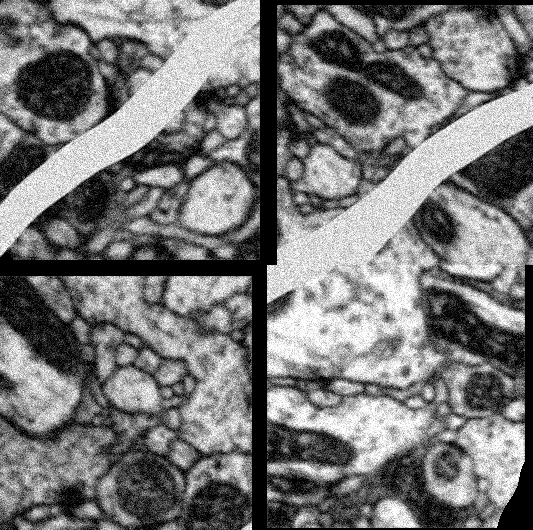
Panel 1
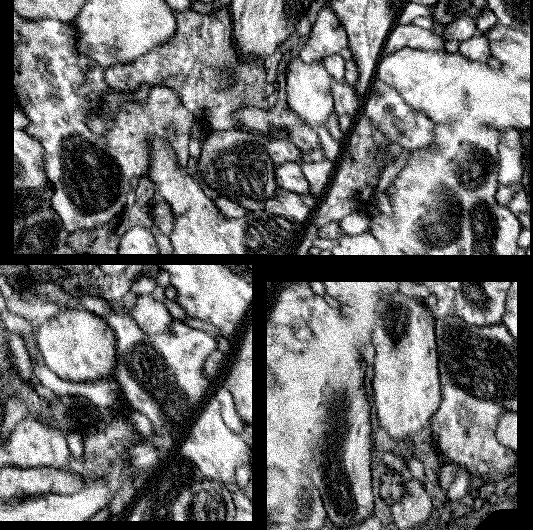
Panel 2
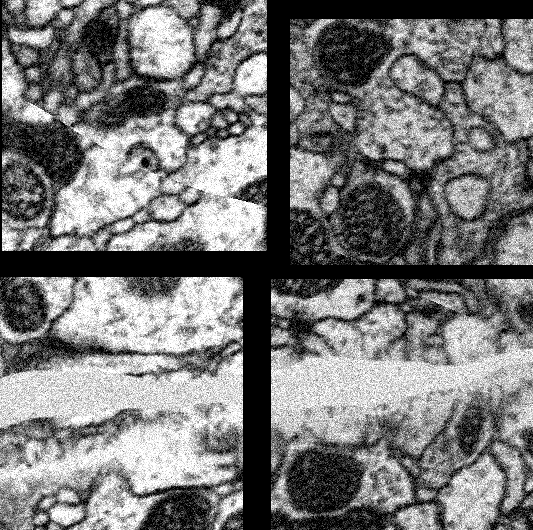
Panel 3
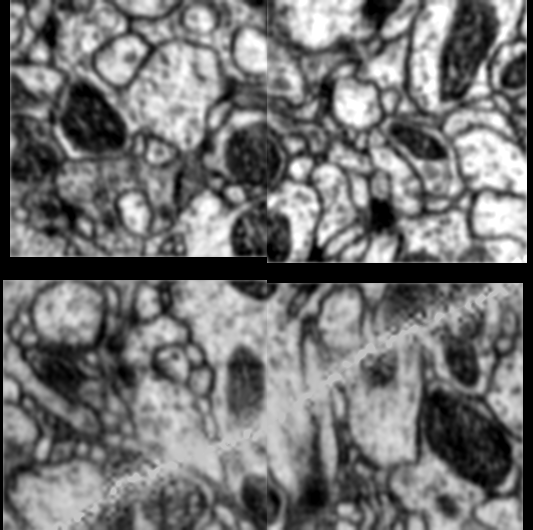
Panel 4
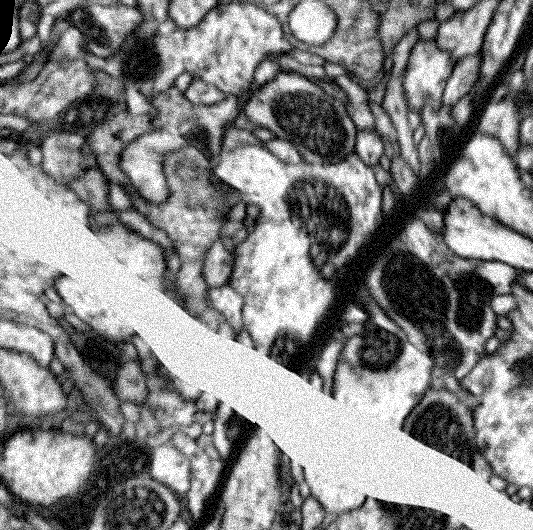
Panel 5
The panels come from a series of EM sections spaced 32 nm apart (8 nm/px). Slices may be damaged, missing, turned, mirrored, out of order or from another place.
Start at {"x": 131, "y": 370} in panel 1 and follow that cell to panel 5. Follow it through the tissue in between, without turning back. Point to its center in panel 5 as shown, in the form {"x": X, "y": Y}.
{"x": 426, "y": 72}

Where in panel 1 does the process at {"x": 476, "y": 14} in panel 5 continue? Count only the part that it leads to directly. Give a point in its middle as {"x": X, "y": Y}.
{"x": 106, "y": 338}

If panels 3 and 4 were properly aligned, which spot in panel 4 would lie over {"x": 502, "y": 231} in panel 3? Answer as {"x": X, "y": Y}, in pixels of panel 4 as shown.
{"x": 280, "y": 39}

